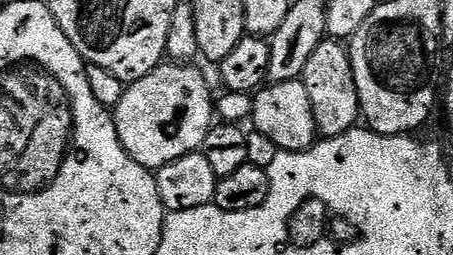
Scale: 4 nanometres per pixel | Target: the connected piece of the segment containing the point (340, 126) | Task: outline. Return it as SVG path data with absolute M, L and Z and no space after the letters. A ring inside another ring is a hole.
M326 37L319 45L319 49L311 53L300 81L307 89L307 97L311 97L311 105L317 118L317 130L324 138L342 135L358 126L362 118L361 102L355 85L353 66L349 60L349 49L344 42Z

